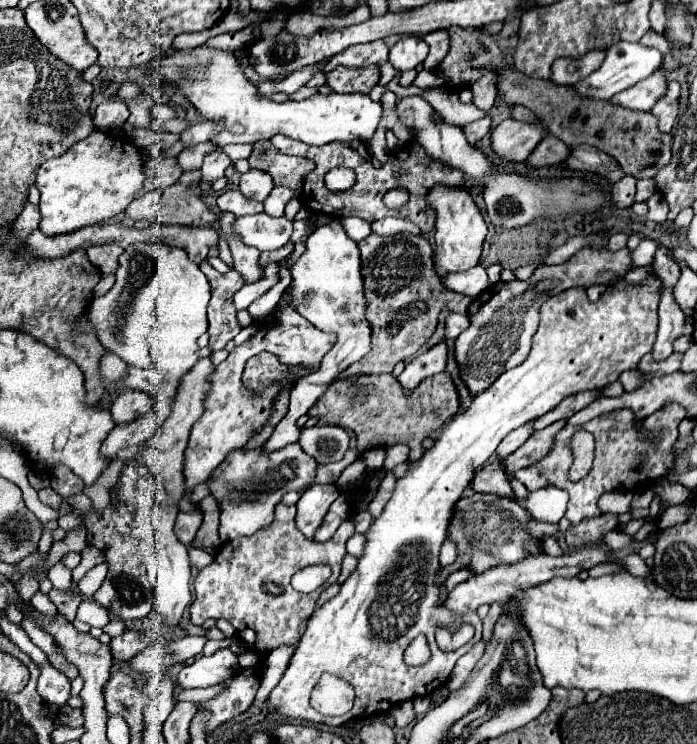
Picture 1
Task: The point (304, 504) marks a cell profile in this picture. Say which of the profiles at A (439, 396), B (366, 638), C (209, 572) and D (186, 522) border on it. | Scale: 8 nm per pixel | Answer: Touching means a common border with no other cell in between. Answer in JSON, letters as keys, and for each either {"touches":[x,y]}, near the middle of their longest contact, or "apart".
{"A":{"touches":[323,483]},"B":"apart","C":{"touches":[297,526]},"D":"apart"}

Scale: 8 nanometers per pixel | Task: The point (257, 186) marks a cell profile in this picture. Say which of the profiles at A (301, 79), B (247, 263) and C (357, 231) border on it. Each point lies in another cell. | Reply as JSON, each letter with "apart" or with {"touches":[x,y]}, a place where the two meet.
{"A":"apart","B":"apart","C":"apart"}

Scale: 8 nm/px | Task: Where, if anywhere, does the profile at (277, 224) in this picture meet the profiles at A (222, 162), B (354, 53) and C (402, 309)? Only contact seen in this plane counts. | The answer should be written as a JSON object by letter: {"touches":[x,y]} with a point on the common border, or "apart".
{"A":"apart","B":"apart","C":"apart"}

